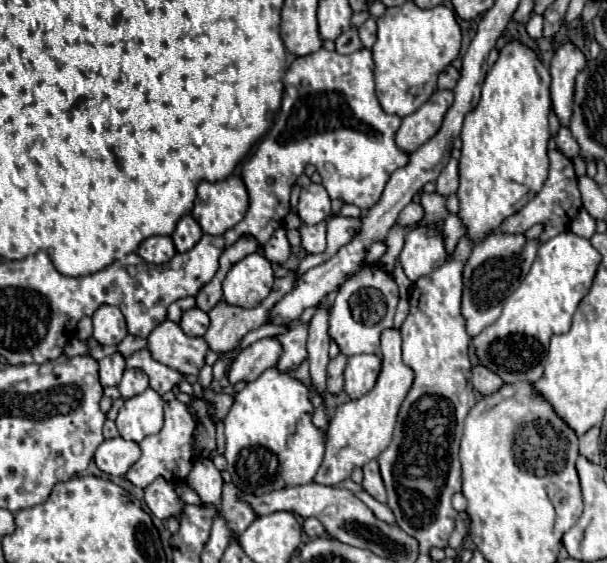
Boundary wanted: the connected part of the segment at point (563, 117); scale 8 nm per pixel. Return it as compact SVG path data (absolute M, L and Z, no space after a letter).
M563 42L555 50L555 56L549 64L549 72L551 72L549 90L551 90L553 110L563 126L567 126L571 118L575 76L585 68L585 64L587 64L585 54L573 42Z

